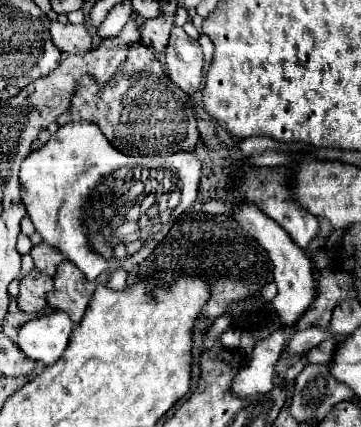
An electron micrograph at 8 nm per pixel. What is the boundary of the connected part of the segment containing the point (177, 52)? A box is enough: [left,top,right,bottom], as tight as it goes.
[165,27,203,95]

